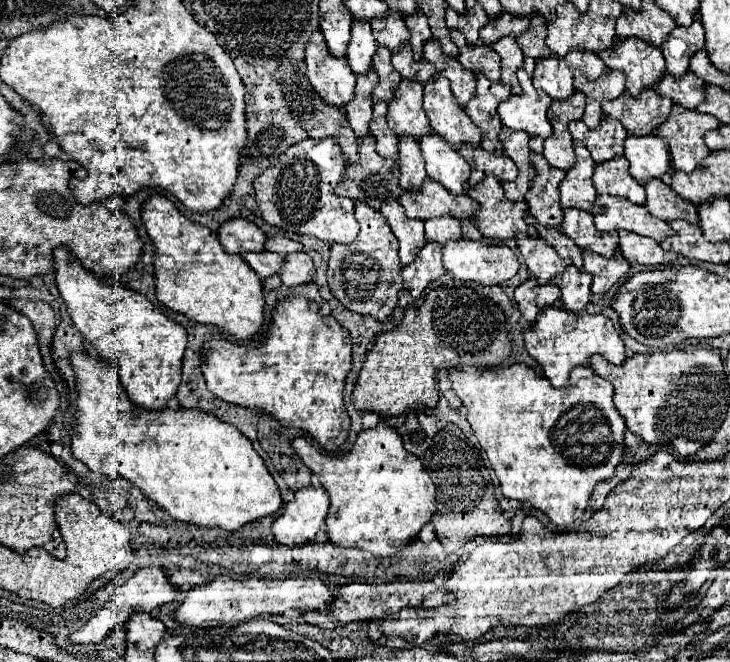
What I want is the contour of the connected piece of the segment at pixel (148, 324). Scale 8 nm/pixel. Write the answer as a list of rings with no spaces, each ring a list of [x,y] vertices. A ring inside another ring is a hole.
[[[58,248],[54,260],[58,292],[82,338],[96,348],[100,358],[118,364],[122,384],[136,406],[162,412],[180,386],[186,330],[162,314],[146,296],[136,294],[126,286],[112,286],[98,280],[82,268],[68,248]]]

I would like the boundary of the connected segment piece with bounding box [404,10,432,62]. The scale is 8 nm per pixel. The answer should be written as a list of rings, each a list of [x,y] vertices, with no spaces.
[[[416,10],[416,14],[404,18],[404,22],[406,22],[408,30],[410,30],[410,46],[412,46],[412,52],[414,52],[414,60],[420,62],[422,60],[422,48],[432,38],[428,20],[424,18],[422,10]]]

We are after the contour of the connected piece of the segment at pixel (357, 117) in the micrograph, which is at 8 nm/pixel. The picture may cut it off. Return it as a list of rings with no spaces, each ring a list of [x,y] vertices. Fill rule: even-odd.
[[[372,70],[364,76],[358,76],[356,84],[356,98],[344,108],[348,122],[358,138],[364,138],[370,134],[368,124],[372,120],[372,90],[378,86],[378,74]]]

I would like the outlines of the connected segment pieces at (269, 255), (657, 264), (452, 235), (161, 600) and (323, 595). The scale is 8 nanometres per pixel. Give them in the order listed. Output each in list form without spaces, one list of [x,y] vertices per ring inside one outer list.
[[[248,252],[244,254],[244,260],[248,262],[248,266],[262,278],[270,278],[270,276],[276,276],[284,264],[284,256],[280,254],[274,254],[274,252]]]
[[[620,230],[620,252],[632,266],[646,266],[646,268],[664,268],[668,266],[668,254],[662,246],[646,236],[638,236],[628,230]]]
[[[440,216],[426,222],[426,240],[446,244],[448,240],[460,240],[460,220],[454,216]]]
[[[160,566],[140,568],[130,580],[126,580],[116,590],[116,594],[104,604],[104,608],[100,608],[82,628],[78,628],[76,632],[72,632],[68,636],[68,640],[72,644],[100,644],[114,628],[124,626],[128,622],[128,618],[132,614],[136,614],[136,610],[150,612],[156,606],[162,606],[162,604],[168,604],[168,602],[174,602],[174,600],[176,600],[176,588],[170,586],[170,582],[168,582],[168,578],[166,578],[166,574],[164,574],[164,570]]]
[[[216,576],[212,582],[188,590],[186,600],[174,610],[174,620],[178,624],[190,624],[200,628],[240,624],[260,614],[282,614],[284,610],[324,611],[327,603],[336,595],[334,589],[326,586],[319,579],[232,580],[230,576]]]

